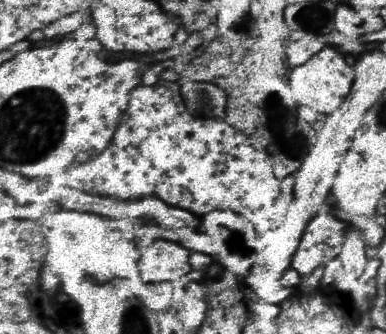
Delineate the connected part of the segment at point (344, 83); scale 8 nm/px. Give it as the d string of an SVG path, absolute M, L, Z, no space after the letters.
M333 46L323 48L313 58L309 58L305 64L291 70L291 86L293 86L297 100L321 114L331 114L343 102L343 98L349 94L351 84L353 84L351 66L345 62L341 52Z

